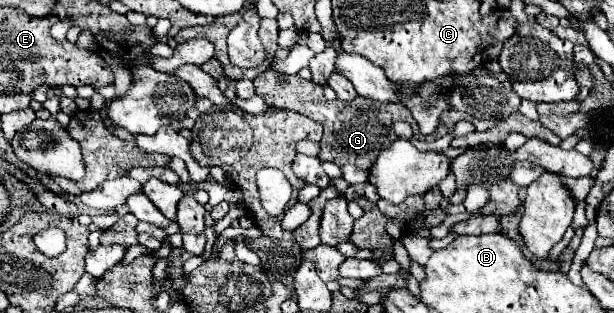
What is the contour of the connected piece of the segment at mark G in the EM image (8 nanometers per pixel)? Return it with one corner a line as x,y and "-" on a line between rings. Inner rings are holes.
266,69
264,73
260,73
254,79
254,87
256,87
256,93
270,107
294,109
296,113
304,113
306,117
310,117
314,121
320,121
324,125
324,137
322,139
334,141
334,137
336,137
336,153
320,153
320,159
332,161
338,167
352,163
352,165
358,165
360,169
370,169
376,163
378,153
396,139
396,133
392,131
392,123
400,121
400,119
408,121
414,127
414,135
420,141
428,139
428,137
422,137
422,133
416,125
416,119
412,117
410,109
402,103
386,103
386,105
380,105
380,107
366,107
364,109
364,103
372,103
372,101
362,99
362,97
356,97
352,101
340,101
340,99
328,101
324,97
320,85
316,85
312,81
306,81
298,75
280,77
280,73
276,73
274,69

